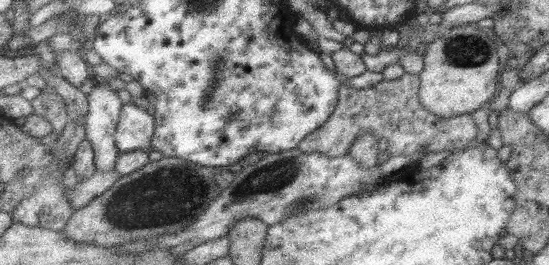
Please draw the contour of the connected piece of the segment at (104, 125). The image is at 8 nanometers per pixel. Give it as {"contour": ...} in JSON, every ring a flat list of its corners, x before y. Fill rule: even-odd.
{"contour":[[108,84,88,88,90,113,86,123,87,139,94,144,98,172,114,170,121,154,116,132,124,103,116,92]]}

